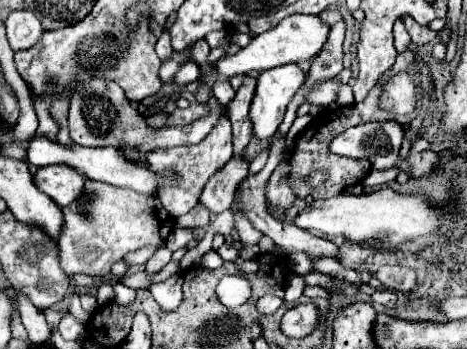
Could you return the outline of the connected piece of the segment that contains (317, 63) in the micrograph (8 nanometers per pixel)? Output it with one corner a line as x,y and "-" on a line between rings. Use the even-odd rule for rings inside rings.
338,21
330,29
324,47
314,57
312,67
308,71
310,83
314,79
330,79
330,75
336,75
336,73
342,71
342,41
344,41
344,31
346,31
344,21

